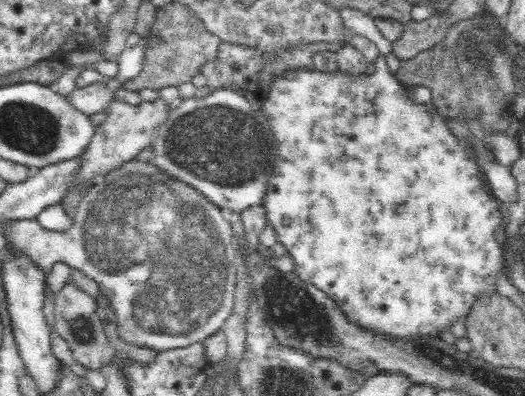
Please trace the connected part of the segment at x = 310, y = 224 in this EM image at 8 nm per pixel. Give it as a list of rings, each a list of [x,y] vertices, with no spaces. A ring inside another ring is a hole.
[[[379,53],[378,56],[376,56],[370,72],[357,76],[342,73],[341,71],[339,71],[338,74],[326,74],[325,72],[320,72],[318,70],[314,70],[314,72],[302,72],[301,70],[296,70],[288,72],[285,76],[280,76],[280,78],[274,82],[270,94],[268,94],[268,100],[264,102],[264,108],[262,108],[264,115],[266,115],[268,121],[272,123],[272,129],[274,129],[274,133],[276,133],[276,137],[278,137],[278,149],[280,149],[281,157],[279,166],[276,168],[272,180],[270,180],[270,192],[268,192],[268,198],[266,198],[268,199],[268,202],[266,202],[265,208],[268,213],[267,221],[272,222],[274,227],[276,227],[278,240],[284,244],[287,252],[292,254],[292,257],[296,260],[295,272],[302,277],[302,280],[314,284],[314,286],[317,286],[320,290],[328,293],[332,299],[338,301],[350,319],[362,323],[362,325],[366,325],[366,327],[378,331],[386,331],[386,333],[392,333],[392,335],[396,336],[409,337],[414,335],[415,338],[416,333],[422,333],[422,335],[428,338],[430,335],[435,337],[438,336],[440,328],[448,328],[456,318],[460,318],[460,316],[466,318],[466,314],[472,304],[473,298],[482,289],[486,289],[486,291],[496,290],[496,286],[494,285],[496,276],[498,272],[504,270],[504,268],[502,267],[502,248],[496,241],[493,232],[500,225],[501,218],[500,212],[497,211],[496,203],[494,203],[490,195],[484,191],[483,183],[478,179],[479,172],[477,172],[476,167],[466,159],[466,155],[463,154],[461,146],[457,144],[456,137],[451,133],[450,129],[446,127],[446,124],[444,123],[445,120],[438,116],[438,113],[432,114],[429,112],[426,105],[416,106],[409,102],[406,98],[404,87],[405,86],[395,77],[395,73],[390,72],[388,69],[388,66],[386,65],[386,55],[384,53]]]

